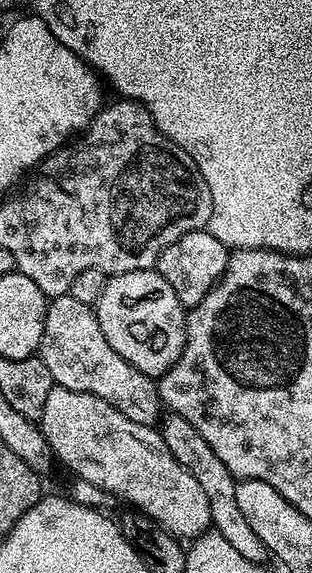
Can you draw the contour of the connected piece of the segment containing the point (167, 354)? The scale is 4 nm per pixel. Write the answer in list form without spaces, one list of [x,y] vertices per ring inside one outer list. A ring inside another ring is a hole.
[[[143,268],[107,277],[94,311],[106,342],[142,374],[159,378],[178,362],[184,349],[186,309],[178,302],[178,294],[170,290],[170,282],[155,270]]]

